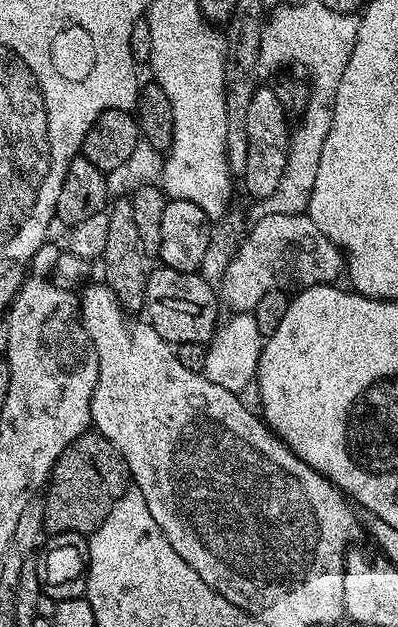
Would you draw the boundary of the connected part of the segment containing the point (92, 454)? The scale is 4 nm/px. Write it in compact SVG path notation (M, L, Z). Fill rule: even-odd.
M89 430L66 446L64 453L56 459L54 479L47 485L44 502L45 533L82 532L91 534L114 510L114 502L130 487L126 462L114 450L105 436Z

